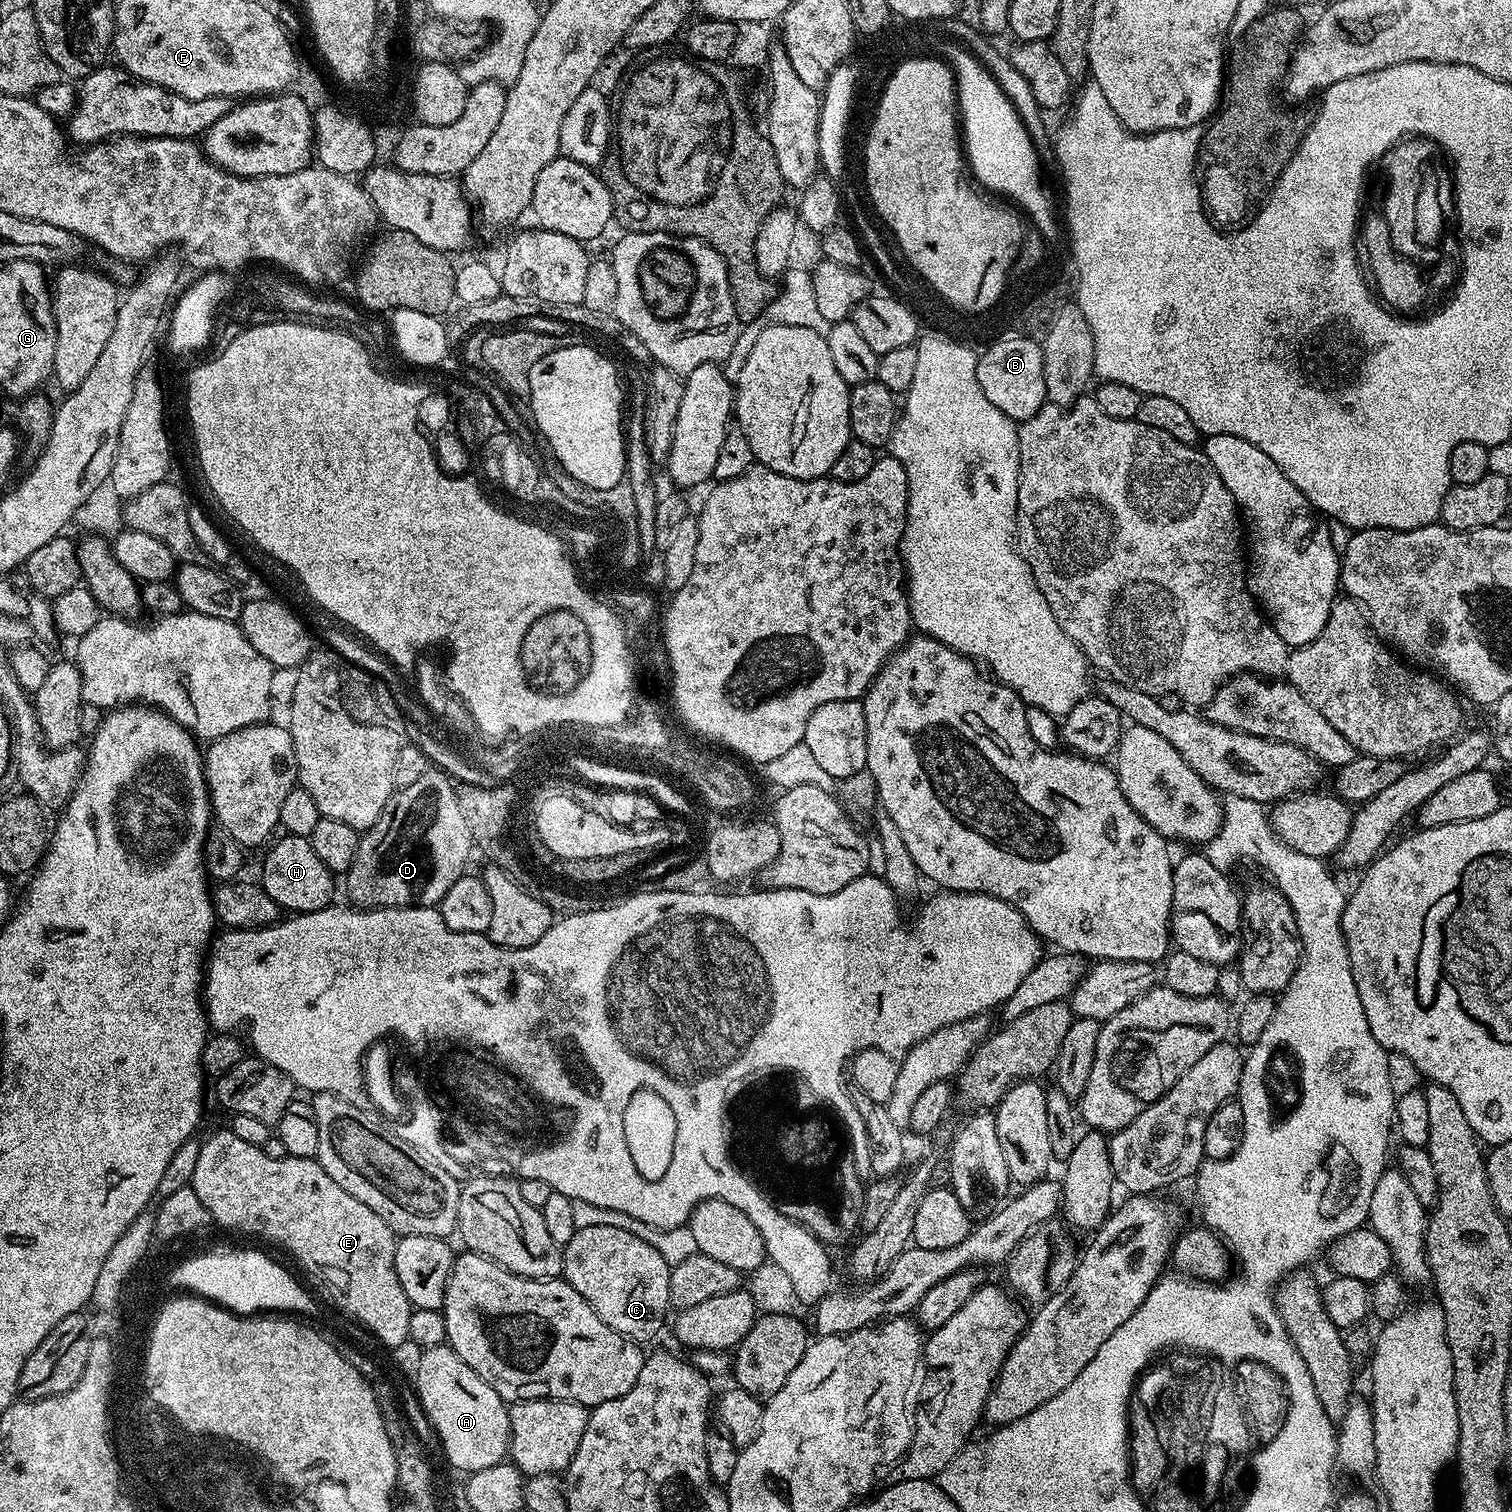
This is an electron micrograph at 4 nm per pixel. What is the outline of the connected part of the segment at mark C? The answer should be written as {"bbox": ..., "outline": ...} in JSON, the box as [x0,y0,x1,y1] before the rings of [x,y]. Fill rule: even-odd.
{"bbox":[562,1226,670,1342],"outline":[[[587,1226],[577,1229],[562,1251],[563,1279],[590,1302],[606,1326],[637,1342],[652,1340],[663,1330],[668,1312],[670,1316],[670,1267],[647,1240],[615,1226]]]}

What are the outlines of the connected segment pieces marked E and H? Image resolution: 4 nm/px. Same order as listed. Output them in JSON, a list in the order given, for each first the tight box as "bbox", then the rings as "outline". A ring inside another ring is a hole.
[{"bbox":[190,1130,413,1349],"outline":[[[224,1130],[201,1143],[190,1187],[194,1194],[198,1194],[198,1202],[202,1202],[209,1217],[222,1227],[236,1232],[242,1228],[265,1232],[288,1244],[310,1268],[324,1273],[343,1306],[360,1316],[361,1320],[367,1320],[369,1331],[385,1349],[400,1348],[409,1343],[413,1306],[406,1298],[406,1290],[402,1290],[402,1282],[398,1282],[398,1270],[394,1270],[398,1237],[386,1222],[382,1222],[382,1218],[378,1218],[378,1214],[374,1214],[374,1210],[370,1210],[370,1206],[362,1206],[354,1194],[346,1194],[346,1190],[342,1190],[326,1170],[322,1170],[319,1160],[290,1155],[270,1158],[263,1148],[250,1146],[250,1142],[242,1142],[238,1134]]]},{"bbox":[258,835,336,914],"outline":[[[281,835],[281,840],[264,856],[264,869],[258,877],[264,892],[274,898],[281,910],[292,914],[313,912],[329,907],[333,903],[332,895],[336,892],[334,874],[329,870],[322,858],[314,854],[314,846],[307,836]]]}]

